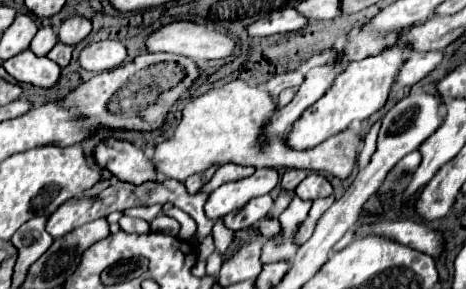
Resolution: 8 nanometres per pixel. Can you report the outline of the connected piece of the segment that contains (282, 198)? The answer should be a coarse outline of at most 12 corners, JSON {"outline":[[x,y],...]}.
{"outline":[[281,189],[275,207],[269,213],[271,219],[285,211],[285,207],[295,197],[293,191]]}

